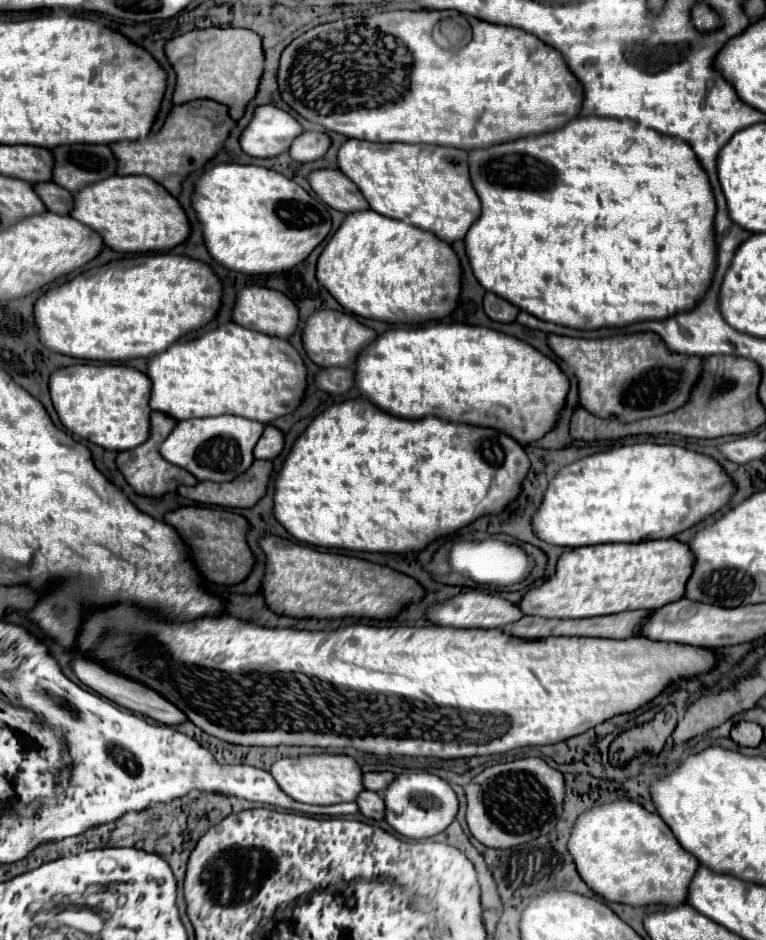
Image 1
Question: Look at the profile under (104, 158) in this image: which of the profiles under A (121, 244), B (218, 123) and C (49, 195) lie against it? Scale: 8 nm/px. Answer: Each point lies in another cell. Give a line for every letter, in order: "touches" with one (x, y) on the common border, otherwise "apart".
A: touches (94, 182)
B: touches (114, 157)
C: touches (61, 186)

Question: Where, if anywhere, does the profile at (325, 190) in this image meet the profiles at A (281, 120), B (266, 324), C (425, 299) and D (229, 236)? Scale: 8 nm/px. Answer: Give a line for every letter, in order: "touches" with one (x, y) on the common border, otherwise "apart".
A: apart
B: apart
C: touches (357, 210)
D: touches (322, 201)

